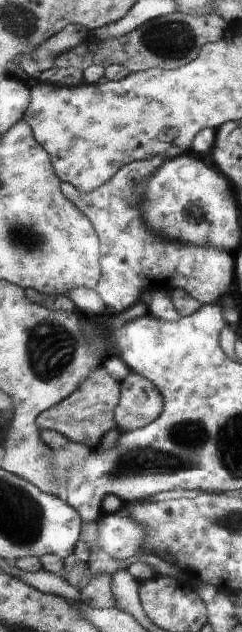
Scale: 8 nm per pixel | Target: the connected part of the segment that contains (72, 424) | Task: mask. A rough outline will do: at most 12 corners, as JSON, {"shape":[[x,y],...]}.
{"shape":[[102,365],[36,417],[39,430],[98,448],[116,429],[120,383]]}

